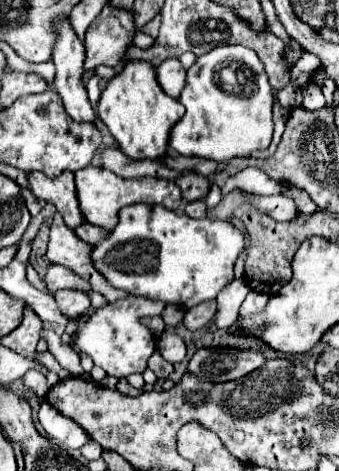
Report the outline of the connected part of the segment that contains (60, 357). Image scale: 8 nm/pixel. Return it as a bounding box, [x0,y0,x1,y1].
[41,330,83,374]

